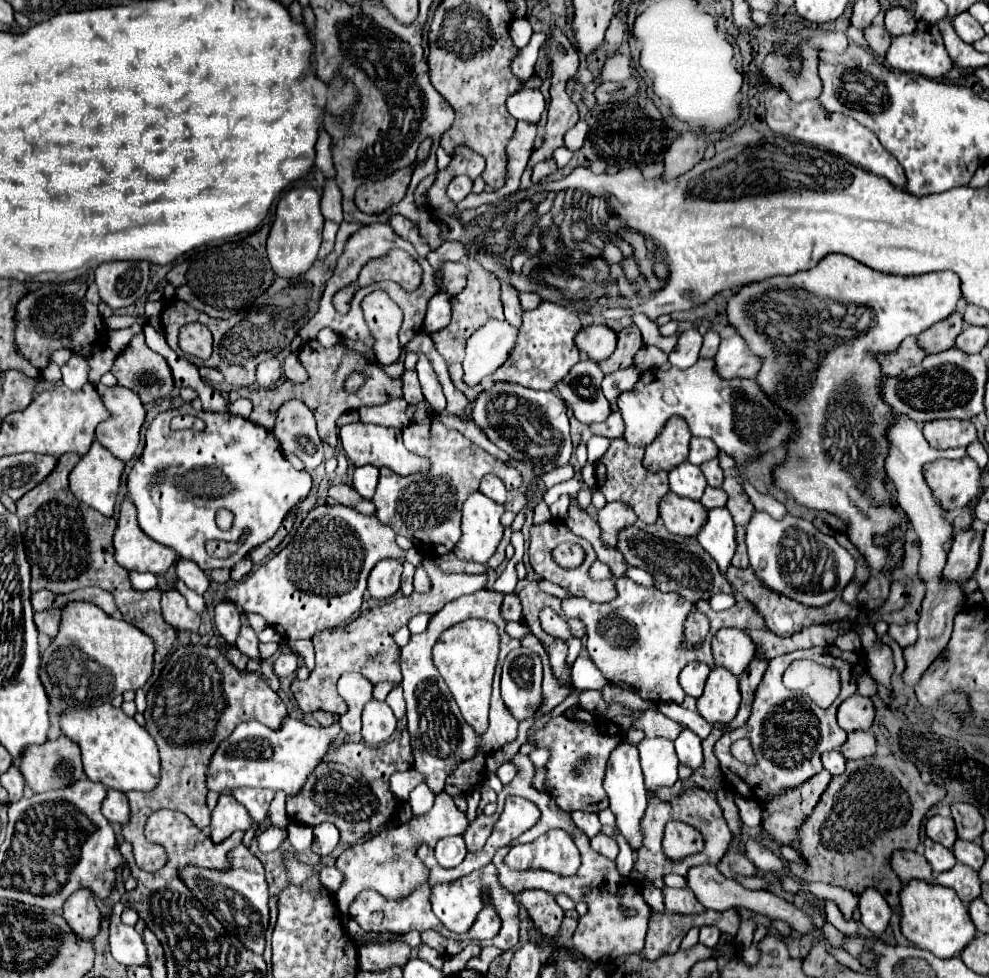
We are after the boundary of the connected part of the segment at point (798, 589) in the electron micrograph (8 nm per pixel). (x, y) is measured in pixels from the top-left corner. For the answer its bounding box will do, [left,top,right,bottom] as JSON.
[746,512,856,606]

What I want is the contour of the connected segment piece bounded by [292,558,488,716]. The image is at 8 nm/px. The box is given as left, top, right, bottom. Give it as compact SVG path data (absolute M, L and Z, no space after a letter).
M426 558L424 560L424 570L428 572L428 576L432 578L432 590L426 594L410 594L408 598L396 598L388 604L376 606L372 610L364 610L356 620L352 620L348 626L342 628L334 628L334 630L324 630L320 634L316 634L312 638L314 642L314 652L316 652L316 668L312 670L312 674L300 682L294 680L292 682L292 694L298 702L298 706L304 712L316 712L316 710L324 710L324 712L332 712L336 716L346 714L348 706L342 700L342 696L336 690L336 682L344 672L358 672L364 678L370 678L372 684L378 682L394 682L400 684L402 674L398 670L398 646L392 640L392 634L406 626L408 620L420 612L428 612L428 614L436 614L444 608L444 604L464 596L464 594L474 594L476 590L484 590L488 584L488 574L446 574L442 572L434 558Z

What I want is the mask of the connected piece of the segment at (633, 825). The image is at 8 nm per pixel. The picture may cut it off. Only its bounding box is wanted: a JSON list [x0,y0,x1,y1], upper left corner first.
[604,742,648,852]

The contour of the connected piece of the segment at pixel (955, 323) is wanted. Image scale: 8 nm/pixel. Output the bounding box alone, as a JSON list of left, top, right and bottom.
[918,312,962,354]

